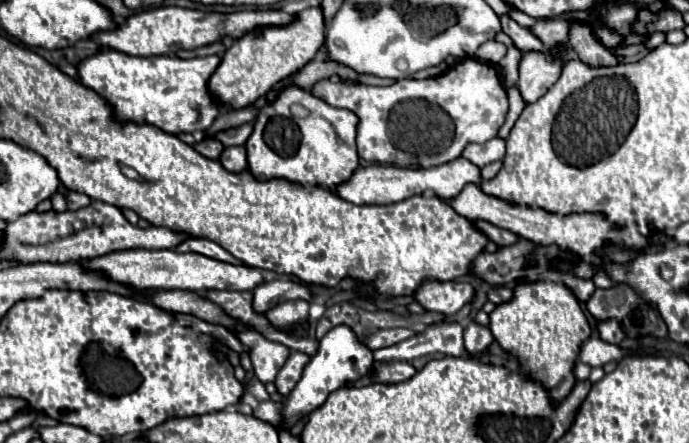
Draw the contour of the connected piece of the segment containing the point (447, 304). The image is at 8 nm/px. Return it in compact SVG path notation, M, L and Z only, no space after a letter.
M424 281L414 297L428 311L436 311L442 315L454 315L466 303L472 303L476 299L476 289L470 283Z

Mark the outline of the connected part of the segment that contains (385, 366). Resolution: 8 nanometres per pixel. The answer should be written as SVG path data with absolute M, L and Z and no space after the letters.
M396 361L396 363L374 363L376 381L380 383L400 383L416 375L416 369L410 363Z

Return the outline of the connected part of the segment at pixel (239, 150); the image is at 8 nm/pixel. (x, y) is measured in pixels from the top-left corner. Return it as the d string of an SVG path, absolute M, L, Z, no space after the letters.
M226 147L224 153L220 155L220 163L230 171L230 173L242 173L248 169L246 161L246 149L244 147Z

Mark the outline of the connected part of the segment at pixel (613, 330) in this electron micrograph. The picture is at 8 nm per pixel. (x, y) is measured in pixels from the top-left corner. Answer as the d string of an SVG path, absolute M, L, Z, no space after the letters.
M616 321L598 323L598 331L600 331L600 339L606 343L622 343L624 339L624 331L620 329L620 323Z

